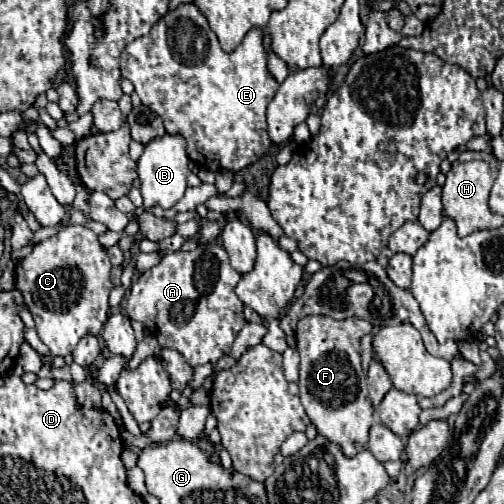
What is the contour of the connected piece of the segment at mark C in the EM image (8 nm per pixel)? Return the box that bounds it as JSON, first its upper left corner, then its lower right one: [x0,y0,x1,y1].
[16,225,114,355]

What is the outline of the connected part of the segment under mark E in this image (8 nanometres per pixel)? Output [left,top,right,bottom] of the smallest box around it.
[120,3,278,173]

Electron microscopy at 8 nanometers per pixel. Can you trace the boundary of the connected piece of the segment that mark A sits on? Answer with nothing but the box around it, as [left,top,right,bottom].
[126,243,244,367]

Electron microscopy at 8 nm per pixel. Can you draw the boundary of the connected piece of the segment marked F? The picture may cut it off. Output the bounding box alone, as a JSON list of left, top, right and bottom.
[296,315,376,457]

